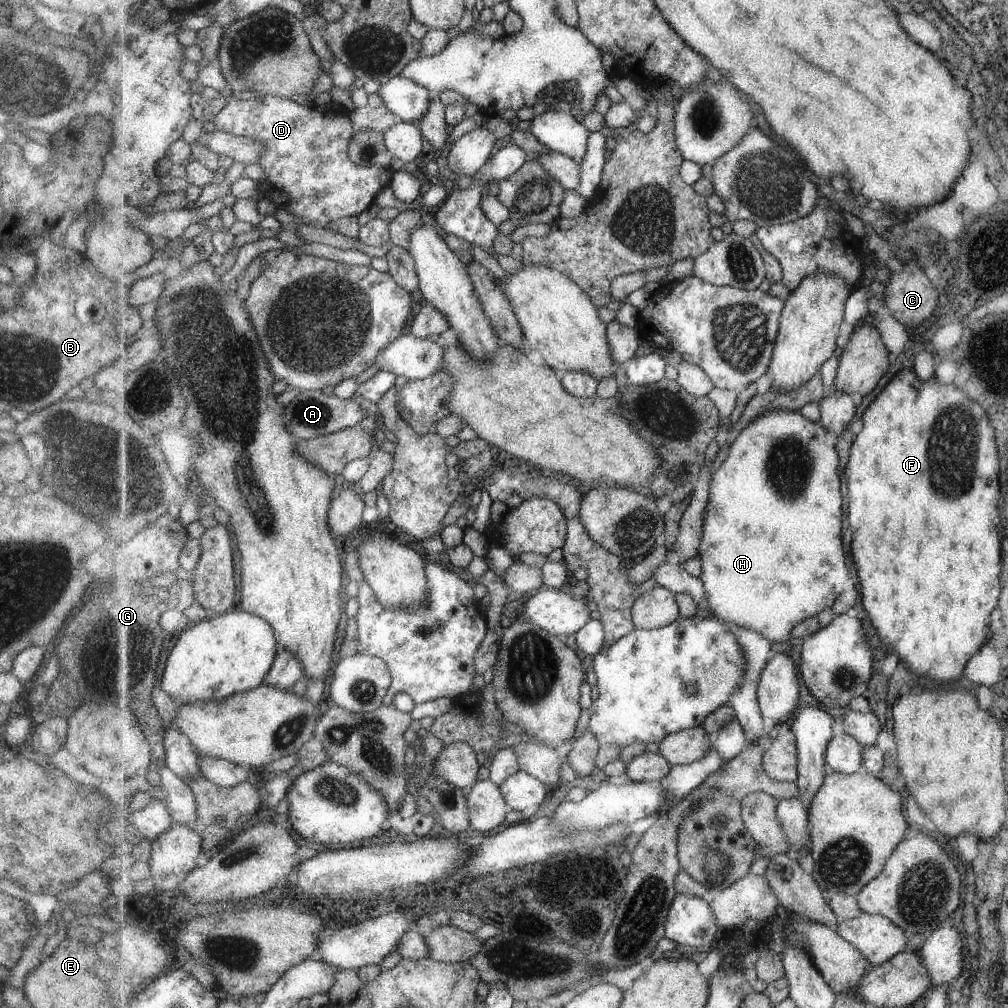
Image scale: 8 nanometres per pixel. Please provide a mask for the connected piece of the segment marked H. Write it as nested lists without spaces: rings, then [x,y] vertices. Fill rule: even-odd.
[[[787,406],[783,409],[767,411],[765,414],[752,420],[738,434],[737,438],[729,446],[728,457],[715,471],[710,486],[710,499],[707,505],[704,520],[704,533],[699,557],[702,561],[702,575],[700,580],[704,583],[707,592],[709,606],[713,612],[723,618],[725,622],[737,624],[743,628],[751,628],[759,634],[763,634],[771,643],[787,642],[792,638],[795,626],[801,624],[807,618],[818,617],[823,610],[833,608],[839,594],[847,590],[847,584],[851,580],[851,572],[847,568],[845,560],[845,546],[843,546],[843,520],[845,520],[845,500],[841,494],[841,474],[839,474],[839,452],[827,444],[827,427],[819,421],[806,417],[800,409],[791,409]]]

